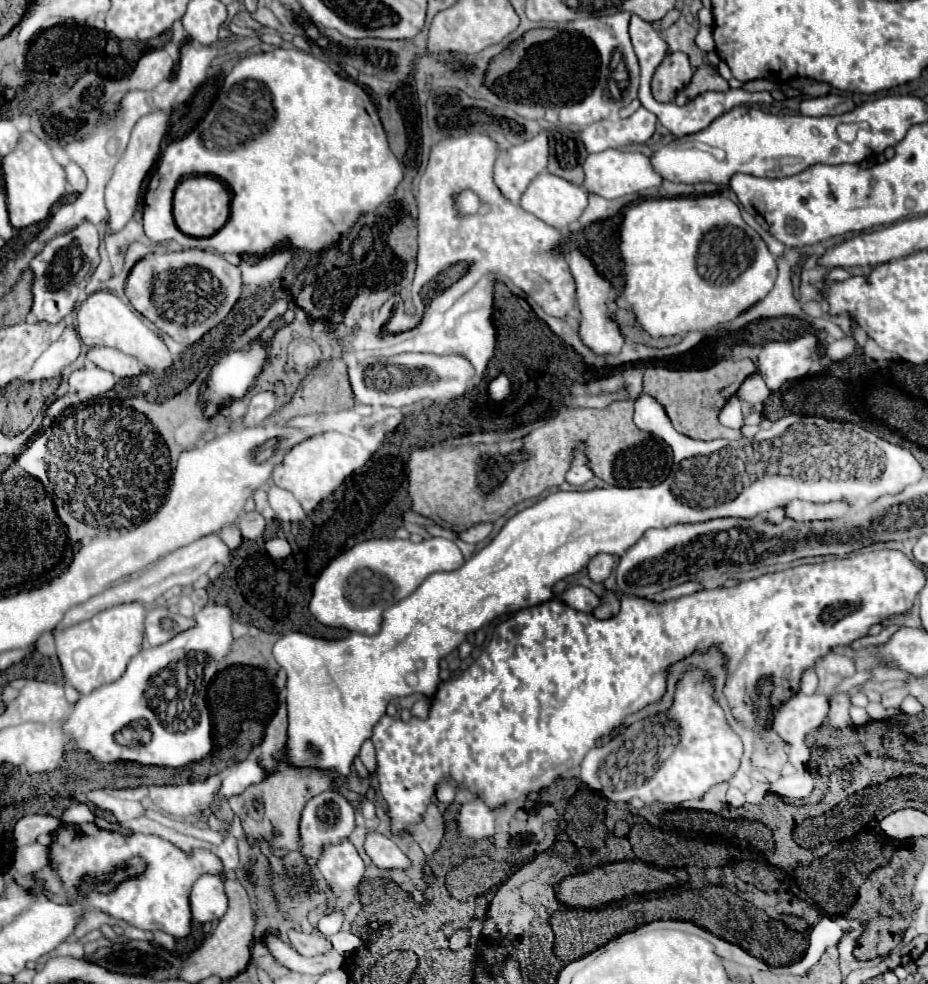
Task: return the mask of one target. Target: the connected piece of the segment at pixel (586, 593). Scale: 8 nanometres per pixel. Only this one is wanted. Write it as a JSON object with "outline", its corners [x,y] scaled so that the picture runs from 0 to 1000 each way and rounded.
{"outline":[[[617,596],[615,600],[607,602],[605,608],[607,608],[607,612],[609,612],[611,616],[615,616],[617,620],[628,620],[628,622],[635,622],[635,624],[648,614],[648,608],[641,606],[641,604],[639,604],[635,598],[630,598],[630,596]]]}

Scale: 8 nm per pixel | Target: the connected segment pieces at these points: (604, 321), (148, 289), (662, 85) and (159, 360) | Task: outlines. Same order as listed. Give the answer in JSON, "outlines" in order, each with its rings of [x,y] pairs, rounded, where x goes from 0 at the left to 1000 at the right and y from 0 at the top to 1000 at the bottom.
{"outlines":[[[[615,254],[611,258],[611,266],[615,270],[615,278],[622,289],[622,309],[624,309],[626,321],[628,321],[626,333],[624,333],[626,346],[643,360],[665,360],[671,352],[671,341],[669,341],[669,335],[667,335],[665,327],[661,325],[656,311],[654,311],[656,299],[661,297],[658,287],[654,283],[650,283],[650,278],[639,268],[639,264],[635,264],[626,254]]],[[[195,254],[184,258],[161,258],[150,264],[139,276],[135,299],[143,313],[173,337],[204,352],[249,317],[258,305],[260,291],[260,274],[240,260],[221,254]]],[[[725,53],[714,59],[714,63],[708,67],[704,81],[702,81],[702,93],[708,104],[725,104],[730,93],[740,87],[745,81],[745,67],[742,59],[736,53]]],[[[102,297],[92,303],[83,315],[83,337],[92,352],[120,352],[139,362],[145,362],[156,374],[173,378],[186,370],[178,348],[122,297]]]]}

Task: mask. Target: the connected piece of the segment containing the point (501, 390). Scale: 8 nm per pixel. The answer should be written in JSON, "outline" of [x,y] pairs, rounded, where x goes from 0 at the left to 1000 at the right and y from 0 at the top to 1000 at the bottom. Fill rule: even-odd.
{"outline":[[[538,380],[536,384],[527,386],[527,392],[525,392],[525,407],[527,409],[536,409],[536,411],[544,409],[551,400],[553,400],[553,390],[546,380]]]}

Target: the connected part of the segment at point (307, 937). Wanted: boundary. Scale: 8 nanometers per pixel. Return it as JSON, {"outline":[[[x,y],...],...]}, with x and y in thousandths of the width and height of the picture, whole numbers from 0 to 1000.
{"outline":[[[320,945],[311,947],[311,953],[318,961],[318,965],[324,972],[344,972],[344,970],[352,970],[357,963],[357,957],[352,953],[346,953],[342,949],[327,949]]]}

